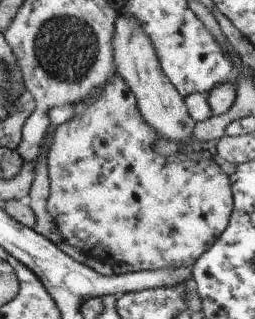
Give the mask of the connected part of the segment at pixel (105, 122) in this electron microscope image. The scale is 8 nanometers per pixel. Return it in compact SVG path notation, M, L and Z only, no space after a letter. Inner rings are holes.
M117 72L104 83L102 87L88 93L88 97L80 99L70 107L72 115L68 121L57 125L52 132L52 143L46 153L47 179L49 183L48 197L46 197L46 211L55 221L56 229L61 239L85 253L88 257L110 264L126 263L132 267L132 271L154 271L156 269L178 269L178 267L191 267L192 263L200 257L216 241L216 238L226 229L226 224L232 213L232 197L229 176L224 174L213 159L190 159L188 155L182 155L176 147L168 147L164 143L164 151L156 151L156 140L159 138L156 131L142 119L136 105L136 97L128 89L124 79Z

